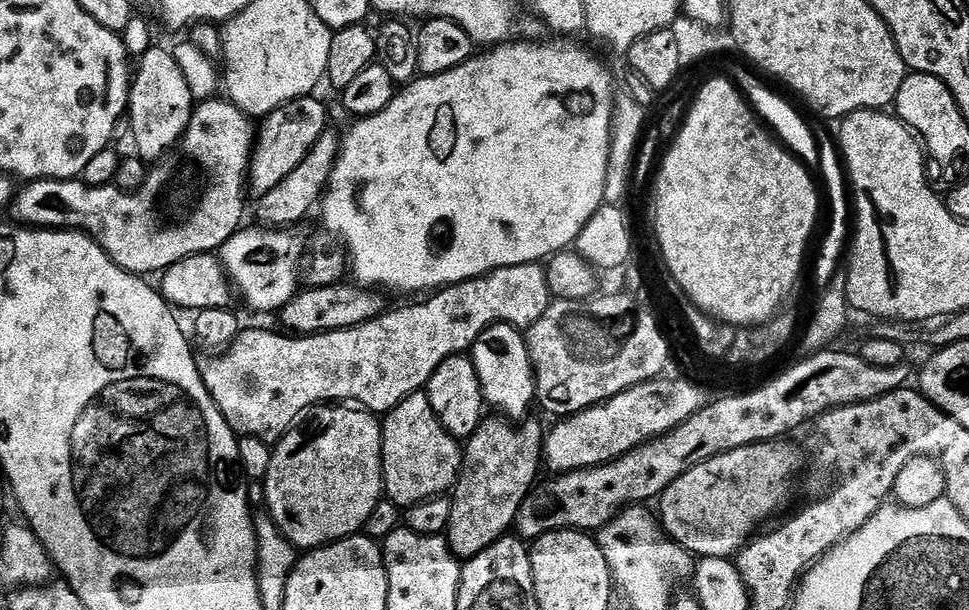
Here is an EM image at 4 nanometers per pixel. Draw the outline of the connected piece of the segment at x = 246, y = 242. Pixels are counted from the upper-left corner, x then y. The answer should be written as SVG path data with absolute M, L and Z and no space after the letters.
M241 227L218 249L220 263L228 274L229 281L240 296L256 312L279 313L298 291L298 269L300 267L299 244L288 230L275 228Z

